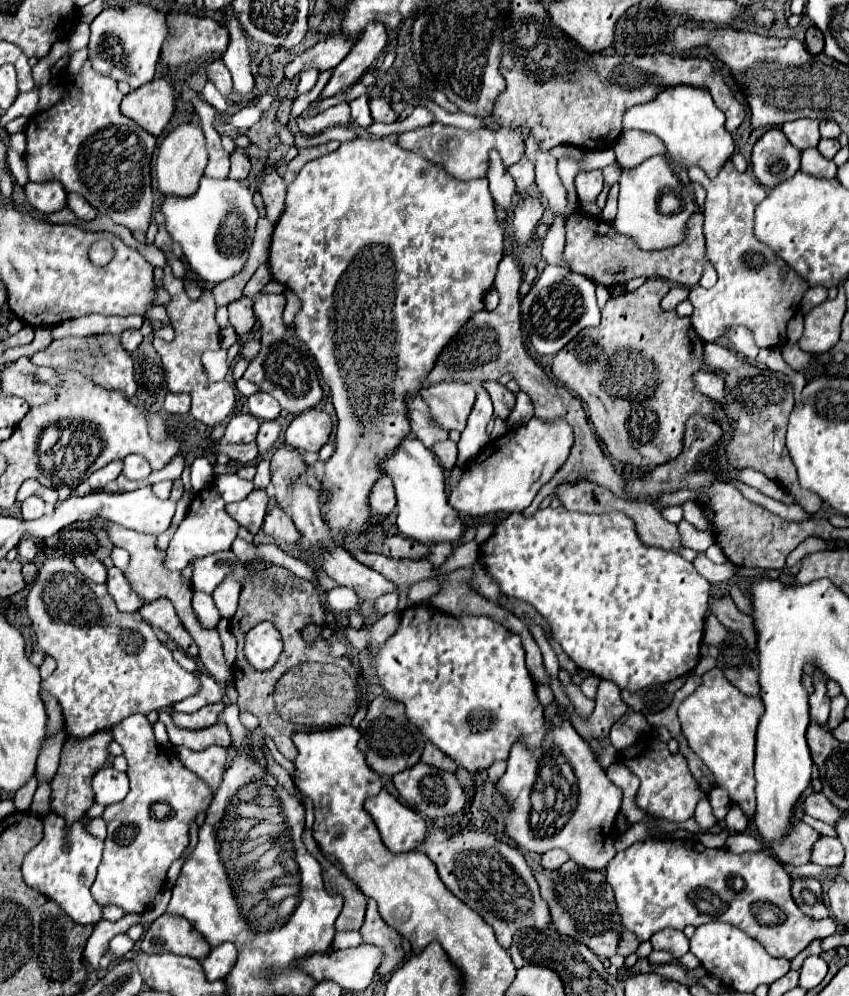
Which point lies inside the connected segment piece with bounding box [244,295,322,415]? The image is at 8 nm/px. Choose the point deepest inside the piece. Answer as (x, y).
(284, 368)

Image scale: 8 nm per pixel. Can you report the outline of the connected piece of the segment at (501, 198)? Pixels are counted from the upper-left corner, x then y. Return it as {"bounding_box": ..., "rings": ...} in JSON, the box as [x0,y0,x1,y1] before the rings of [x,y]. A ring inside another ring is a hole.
{"bounding_box":[488,151,516,215],"rings":[[[492,151],[492,159],[490,159],[490,169],[488,169],[488,181],[490,181],[490,193],[494,197],[494,203],[506,213],[512,215],[512,201],[514,201],[514,193],[516,187],[512,183],[512,177],[508,175],[506,167],[502,165],[500,157]]]}

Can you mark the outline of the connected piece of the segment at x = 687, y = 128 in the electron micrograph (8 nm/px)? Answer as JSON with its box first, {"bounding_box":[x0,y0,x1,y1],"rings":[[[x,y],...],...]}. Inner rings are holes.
{"bounding_box":[624,87,734,177],"rings":[[[696,87],[664,89],[656,101],[636,105],[624,115],[624,129],[638,129],[660,137],[668,149],[668,157],[682,165],[698,165],[708,177],[716,177],[734,153],[732,135],[724,127],[724,113],[720,113],[708,91]]]}

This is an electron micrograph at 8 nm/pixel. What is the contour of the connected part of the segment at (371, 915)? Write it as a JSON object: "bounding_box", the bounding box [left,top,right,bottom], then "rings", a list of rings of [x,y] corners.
{"bounding_box":[360,899,405,975],"rings":[[[368,899],[366,921],[364,921],[360,933],[364,937],[364,943],[378,945],[384,951],[384,963],[380,965],[380,975],[394,971],[402,963],[405,951],[400,949],[400,935],[383,921],[376,909],[374,899]]]}

